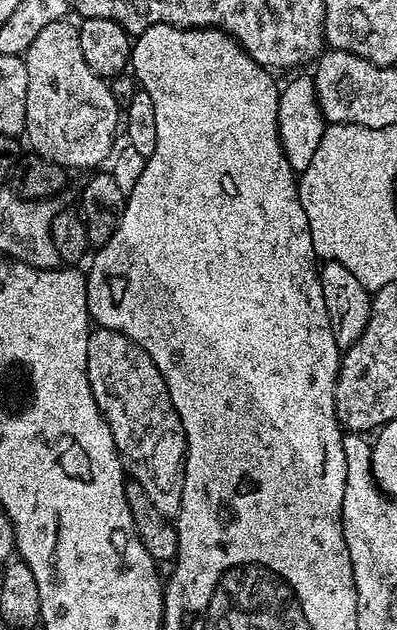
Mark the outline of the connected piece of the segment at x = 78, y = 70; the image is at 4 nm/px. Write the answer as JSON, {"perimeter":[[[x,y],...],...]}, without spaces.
{"perimeter":[[[71,20],[48,24],[29,44],[22,59],[29,76],[25,92],[25,138],[31,141],[30,149],[72,171],[102,167],[99,165],[112,157],[111,145],[115,133],[121,130],[121,108],[113,100],[110,85],[85,64],[78,25]]]}

